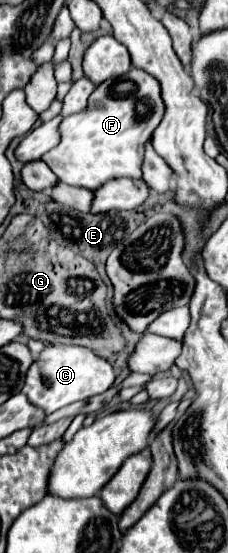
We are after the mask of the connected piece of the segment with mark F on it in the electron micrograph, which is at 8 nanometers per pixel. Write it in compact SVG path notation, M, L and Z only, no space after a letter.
M131 69L119 81L111 81L111 85L97 85L89 97L87 113L63 119L59 125L61 143L47 151L41 161L51 167L57 181L71 187L87 187L89 191L95 191L109 179L139 179L145 143L151 139L155 127L159 127L163 111L159 81L143 69Z

